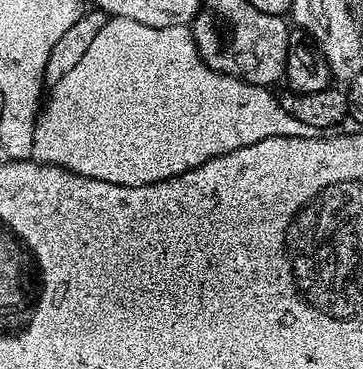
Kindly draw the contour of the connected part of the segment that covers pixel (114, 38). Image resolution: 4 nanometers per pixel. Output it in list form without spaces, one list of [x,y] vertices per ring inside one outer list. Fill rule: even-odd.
[[[108,18],[104,28],[90,42],[89,49],[82,54],[81,61],[69,70],[69,73],[65,73],[61,77],[59,83],[53,87],[50,93],[52,93],[51,100],[48,101],[47,99],[45,106],[38,113],[35,132],[33,133],[32,156],[38,162],[52,163],[55,167],[64,167],[67,171],[77,173],[81,177],[89,177],[97,181],[109,181],[113,185],[140,187],[141,185],[172,179],[189,169],[197,169],[197,165],[201,165],[213,157],[224,155],[233,149],[241,149],[245,145],[253,145],[257,141],[265,141],[269,137],[313,139],[317,135],[317,129],[313,125],[305,125],[302,121],[297,121],[297,117],[289,117],[289,113],[285,113],[282,102],[278,98],[274,99],[268,88],[258,87],[252,83],[241,81],[232,75],[222,75],[221,72],[214,71],[199,56],[195,39],[191,36],[187,27],[157,29],[149,25],[141,25],[141,21]]]

